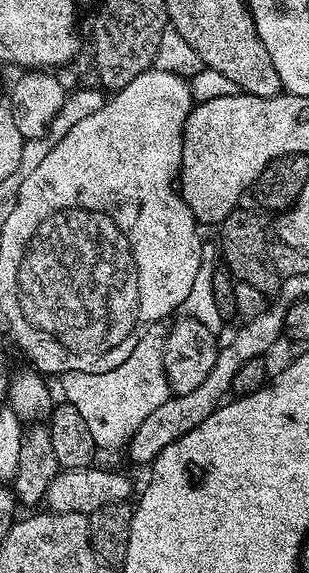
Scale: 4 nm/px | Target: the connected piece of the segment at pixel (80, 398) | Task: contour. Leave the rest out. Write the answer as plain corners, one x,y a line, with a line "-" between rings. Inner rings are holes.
153,322
150,329
145,334
145,338
149,338
152,346
147,354
143,356
150,357
152,369
149,376
150,388
135,388
141,386
141,376
135,378
133,376
129,380
129,374
125,378
125,374
121,378
111,376
108,370
105,372
77,372
70,370
67,374
62,375
63,382
62,397
69,403
73,404
73,408
77,408
78,414
84,418
89,433
93,435
96,447
103,446
121,446
126,447
131,437
134,436
137,428
147,419
150,413
156,411
158,407
170,396
171,389
164,381
163,377
163,339
167,337
168,327
163,322

